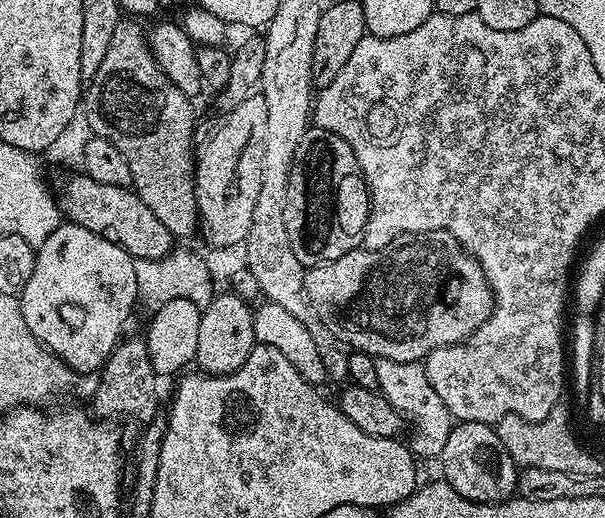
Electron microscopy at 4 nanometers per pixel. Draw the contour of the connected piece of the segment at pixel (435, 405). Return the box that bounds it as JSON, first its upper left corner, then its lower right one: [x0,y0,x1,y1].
[377,359,453,459]

